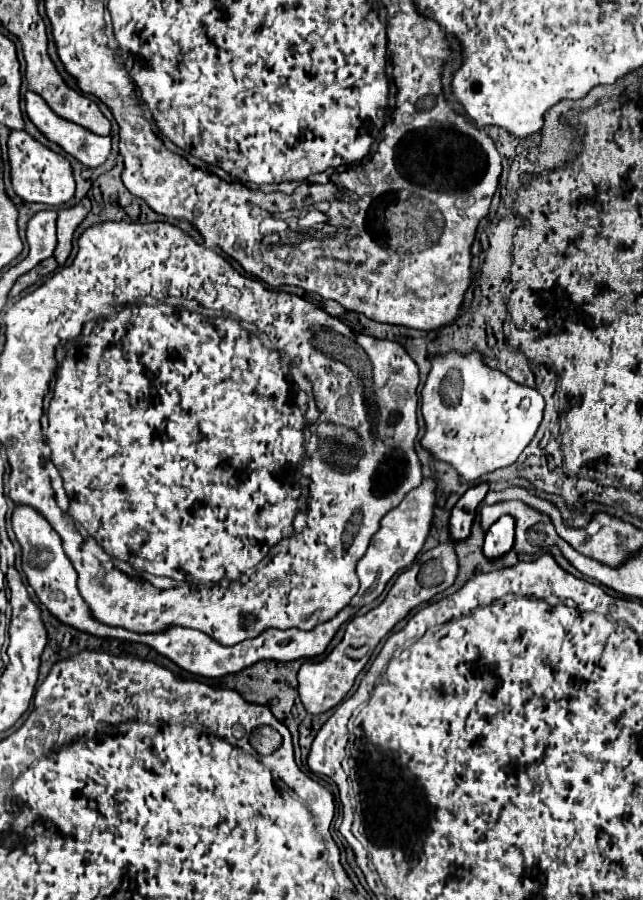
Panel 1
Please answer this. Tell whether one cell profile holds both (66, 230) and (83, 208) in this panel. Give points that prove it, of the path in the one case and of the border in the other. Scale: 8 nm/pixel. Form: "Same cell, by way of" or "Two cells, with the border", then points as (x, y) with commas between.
Same cell, by way of (74, 219)

